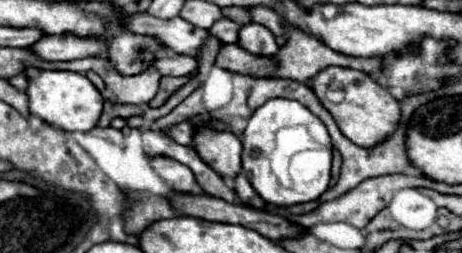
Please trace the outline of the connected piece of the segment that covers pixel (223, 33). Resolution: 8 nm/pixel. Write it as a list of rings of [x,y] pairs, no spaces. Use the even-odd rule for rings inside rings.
[[[222,18],[208,32],[214,34],[214,38],[218,38],[220,42],[228,44],[228,42],[236,42],[238,40],[238,28],[240,28],[240,24],[232,22],[228,18]]]

